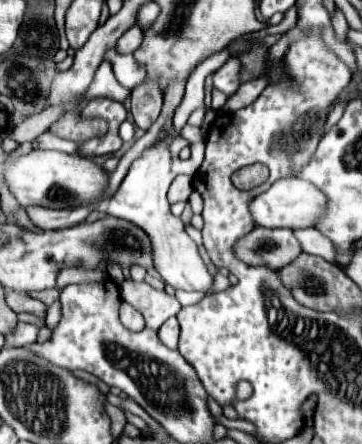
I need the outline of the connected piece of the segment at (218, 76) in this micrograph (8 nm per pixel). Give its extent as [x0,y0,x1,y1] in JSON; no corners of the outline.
[214,57,240,95]

